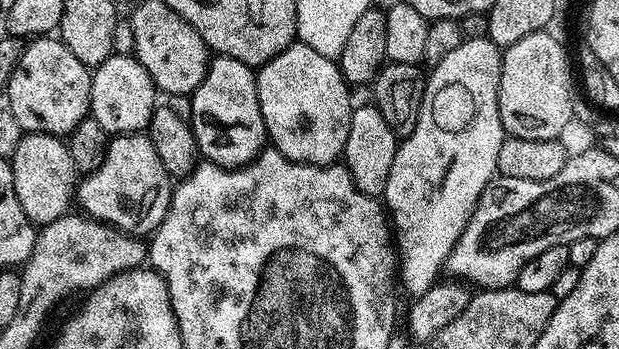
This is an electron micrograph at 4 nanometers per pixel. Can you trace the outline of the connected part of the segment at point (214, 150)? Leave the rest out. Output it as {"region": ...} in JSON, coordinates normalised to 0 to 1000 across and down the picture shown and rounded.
{"region":[[[347,160],[336,175],[331,229],[307,269],[305,341],[323,444],[354,476],[384,481],[401,476],[428,427],[433,404],[428,344],[415,275],[415,212],[389,172]]]}

